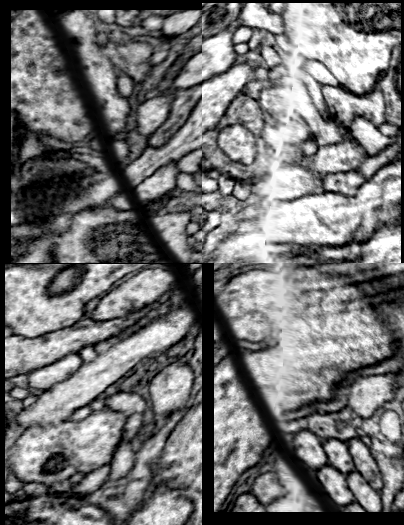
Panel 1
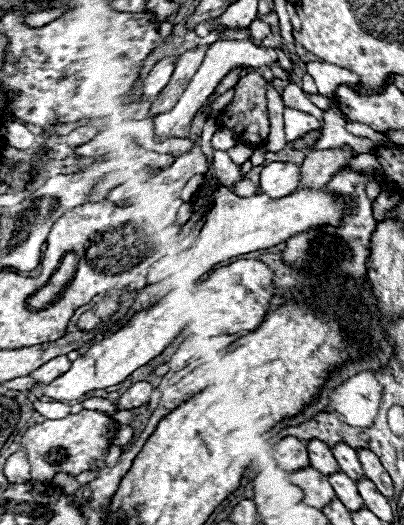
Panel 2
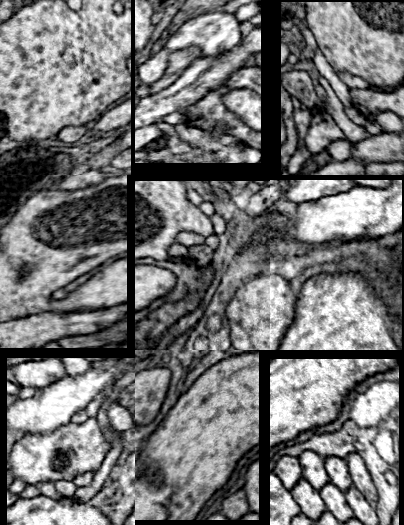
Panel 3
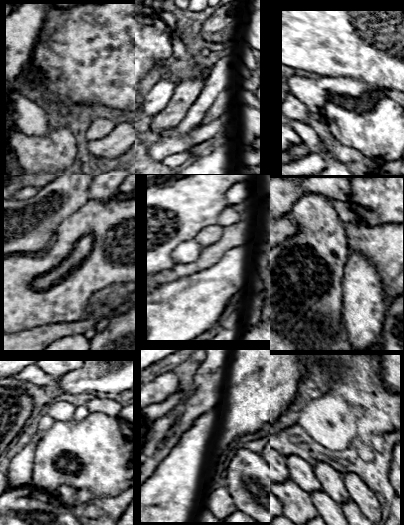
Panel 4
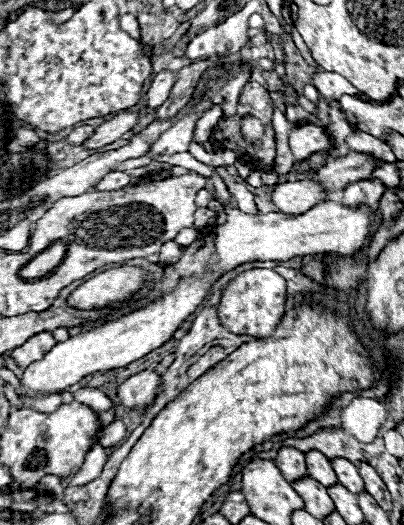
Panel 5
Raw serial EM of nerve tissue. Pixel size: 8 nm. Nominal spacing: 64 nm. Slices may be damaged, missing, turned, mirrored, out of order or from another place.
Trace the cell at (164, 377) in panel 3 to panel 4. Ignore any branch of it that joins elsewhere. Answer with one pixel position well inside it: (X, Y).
(165, 383)

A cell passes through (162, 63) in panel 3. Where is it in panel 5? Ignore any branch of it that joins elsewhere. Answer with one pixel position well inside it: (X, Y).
(164, 81)

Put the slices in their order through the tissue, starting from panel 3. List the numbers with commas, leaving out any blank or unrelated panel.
3, 1, 5, 2, 4

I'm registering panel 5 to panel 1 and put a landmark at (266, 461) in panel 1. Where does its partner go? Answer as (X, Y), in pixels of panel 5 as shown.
(235, 479)

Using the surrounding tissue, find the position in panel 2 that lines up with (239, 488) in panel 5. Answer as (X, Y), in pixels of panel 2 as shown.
(251, 495)

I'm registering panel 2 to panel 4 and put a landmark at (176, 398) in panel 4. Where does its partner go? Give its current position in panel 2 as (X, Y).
(148, 404)

